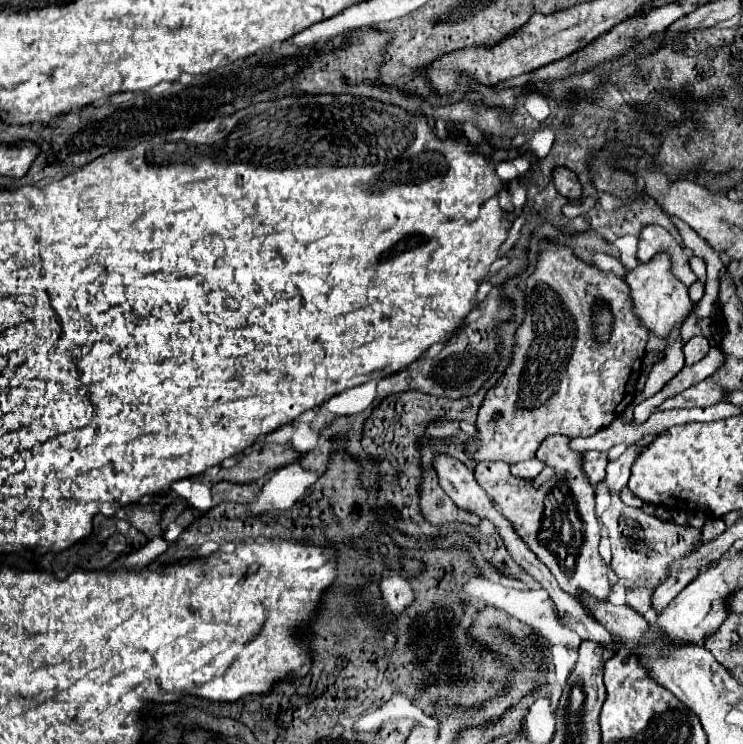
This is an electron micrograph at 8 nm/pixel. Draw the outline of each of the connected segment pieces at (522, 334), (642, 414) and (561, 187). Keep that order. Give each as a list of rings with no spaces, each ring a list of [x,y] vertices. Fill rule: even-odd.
[[[541,242],[541,248],[543,252],[539,254],[537,268],[527,278],[527,312],[525,322],[517,330],[513,362],[499,382],[487,392],[477,418],[479,436],[467,444],[475,462],[503,460],[507,464],[517,464],[531,460],[547,436],[591,436],[603,426],[609,426],[609,422],[613,422],[613,418],[617,418],[635,398],[635,386],[641,376],[645,342],[649,334],[633,314],[625,278],[617,278],[613,272],[603,272],[597,266],[587,266],[571,252],[571,248],[551,242]],[[597,302],[607,302],[615,320],[613,330],[605,342],[599,342],[593,330],[591,318]]]
[[[659,390],[655,396],[643,400],[641,404],[637,404],[637,406],[635,406],[635,422],[645,422],[645,420],[655,412],[655,408],[659,406],[659,402],[663,402],[661,390]]]
[[[567,168],[553,170],[553,184],[569,200],[577,200],[581,196],[581,184],[579,184],[577,176],[573,172],[569,172]]]

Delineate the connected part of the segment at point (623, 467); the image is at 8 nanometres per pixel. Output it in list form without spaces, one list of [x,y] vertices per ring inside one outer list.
[[[647,434],[645,438],[641,438],[641,440],[637,440],[635,444],[631,444],[617,460],[609,462],[609,466],[607,466],[607,478],[603,480],[603,484],[605,484],[611,492],[619,492],[619,490],[623,490],[623,488],[627,486],[627,480],[629,480],[633,462],[637,460],[639,452],[641,452],[645,446],[649,446],[655,438],[657,438],[657,434]]]

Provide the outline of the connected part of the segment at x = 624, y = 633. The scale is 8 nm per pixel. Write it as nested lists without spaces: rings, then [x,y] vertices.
[[[583,596],[583,598],[587,602],[587,606],[593,608],[595,618],[611,634],[619,634],[625,640],[625,644],[639,642],[645,636],[645,632],[649,630],[647,620],[629,606],[615,606],[611,602],[599,602],[599,600],[589,598],[589,596]]]

